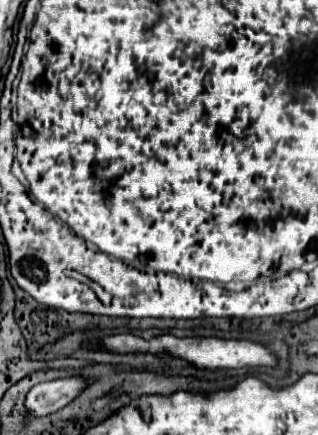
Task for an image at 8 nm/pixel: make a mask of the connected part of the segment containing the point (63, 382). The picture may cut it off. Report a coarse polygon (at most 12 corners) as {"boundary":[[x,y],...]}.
{"boundary":[[77,375],[39,383],[27,393],[31,417],[71,403],[85,381]]}

